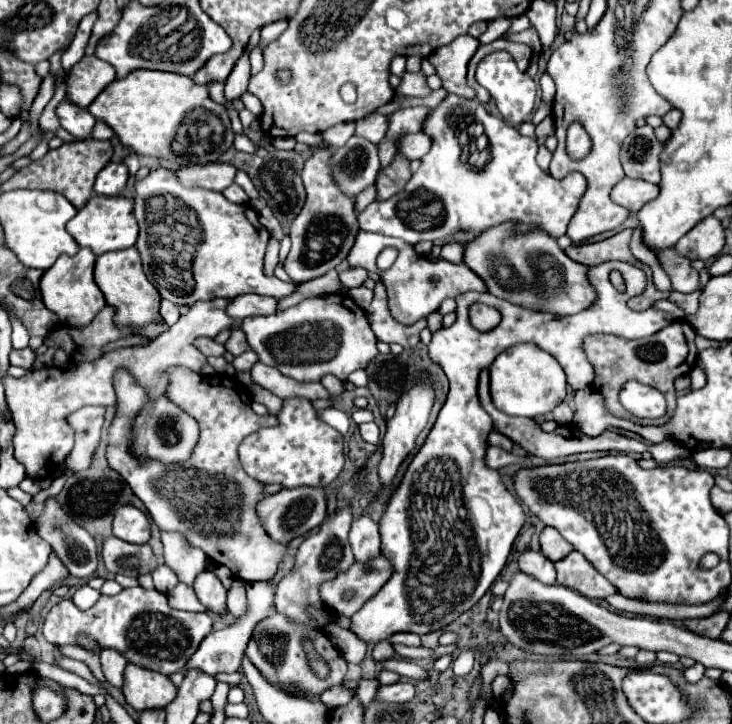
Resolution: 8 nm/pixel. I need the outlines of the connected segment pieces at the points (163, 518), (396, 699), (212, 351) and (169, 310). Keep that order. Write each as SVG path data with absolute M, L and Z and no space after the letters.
M172 369L170 373L170 387L168 387L168 399L172 399L176 405L184 407L186 413L190 413L198 425L200 425L200 439L196 443L196 449L188 463L178 463L178 465L160 465L156 461L140 461L128 453L128 441L130 441L130 427L132 427L132 417L144 407L146 403L146 393L136 385L132 375L126 371L116 371L114 375L114 389L118 395L118 407L116 407L116 417L108 429L108 463L112 469L116 469L124 481L132 487L134 495L144 503L148 509L152 521L162 529L162 531L180 531L188 537L190 545L200 547L212 561L226 565L234 577L244 579L244 581L264 581L272 579L276 573L276 567L286 551L286 545L276 545L262 529L258 517L256 517L256 503L262 499L262 487L258 481L252 481L242 469L238 461L238 445L240 441L262 427L276 425L274 415L260 417L252 411L250 407L250 395L248 389L236 381L236 389L226 387L222 383L212 383L208 377L200 377L188 369Z
M402 679L394 685L382 685L374 697L380 703L406 703L414 697L414 685L408 679Z
M198 337L198 339L194 341L194 347L196 347L202 355L206 355L206 357L224 355L224 345L216 343L216 341L210 339L210 337Z
M162 299L162 303L160 303L160 315L162 315L164 323L168 323L168 325L174 325L178 321L178 317L180 317L178 307L172 301L168 301L168 299Z

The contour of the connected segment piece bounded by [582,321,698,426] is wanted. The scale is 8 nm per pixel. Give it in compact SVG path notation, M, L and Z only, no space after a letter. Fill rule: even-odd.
M674 321L672 325L668 325L666 329L656 333L654 337L634 339L634 341L628 341L628 339L622 339L622 337L614 337L614 335L602 335L602 333L588 335L584 339L584 343L582 343L582 349L584 349L588 361L594 367L594 373L596 373L592 387L606 397L606 409L619 418L629 419L642 424L642 419L632 417L622 407L618 397L623 384L626 381L630 381L630 379L634 379L634 381L640 381L644 385L655 387L660 393L664 393L664 397L668 401L666 415L656 420L646 419L646 423L656 426L667 423L677 407L677 397L676 393L674 393L674 377L690 373L690 369L692 369L692 365L696 363L696 357L698 357L698 351L696 351L696 345L694 345L694 337L696 337L696 333L686 321ZM612 361L618 361L616 369L612 369Z

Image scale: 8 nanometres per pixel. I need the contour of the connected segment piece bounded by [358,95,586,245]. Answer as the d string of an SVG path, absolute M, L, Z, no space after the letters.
M448 95L436 109L432 109L424 123L424 133L428 133L434 143L430 153L422 157L420 169L412 175L402 193L396 193L388 201L374 201L358 215L358 227L362 231L398 237L412 245L430 241L430 237L442 243L454 241L456 233L470 233L474 239L506 221L514 223L516 233L528 233L534 229L542 229L550 237L560 237L566 233L566 225L576 211L576 205L586 189L586 181L580 173L570 173L564 179L557 180L542 171L536 163L536 139L520 135L516 127L490 115L480 101L458 95Z

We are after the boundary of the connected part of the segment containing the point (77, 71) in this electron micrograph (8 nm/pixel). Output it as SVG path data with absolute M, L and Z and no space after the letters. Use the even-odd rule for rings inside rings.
M82 57L66 77L66 101L88 107L94 97L116 79L116 71L96 57Z

